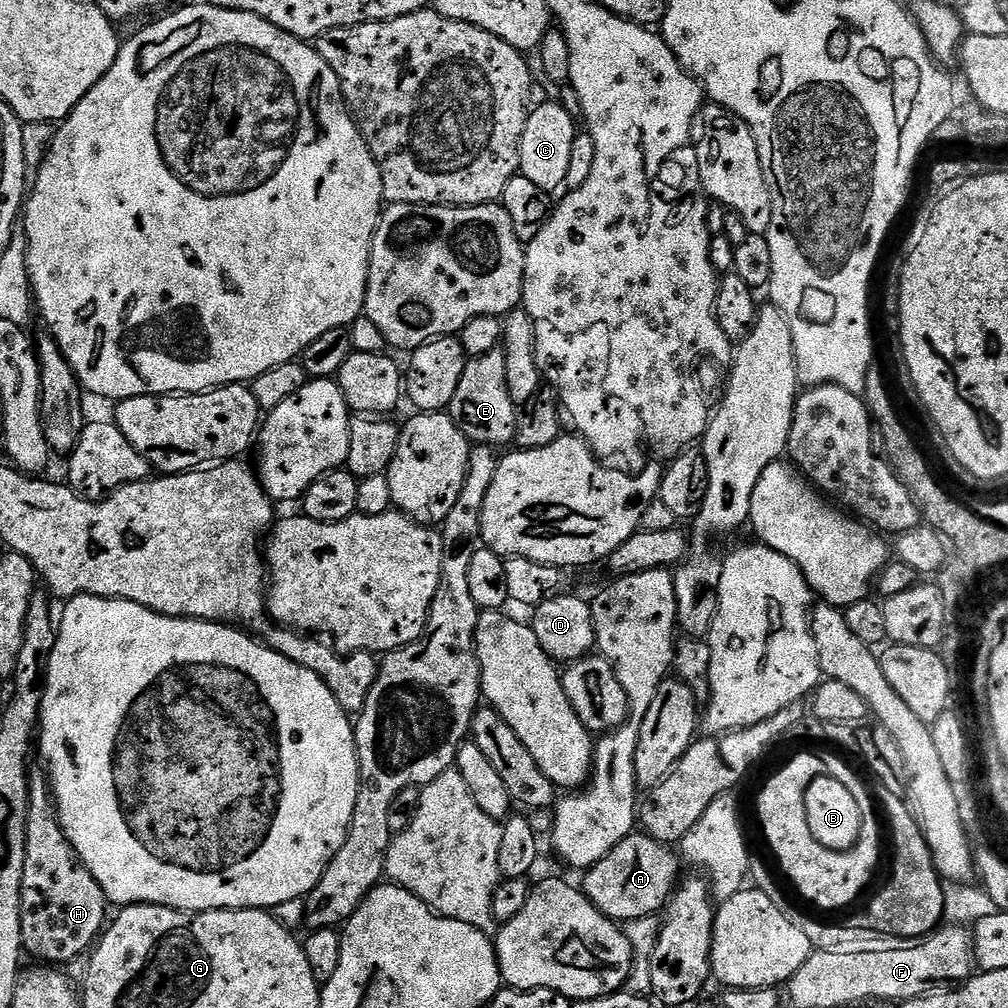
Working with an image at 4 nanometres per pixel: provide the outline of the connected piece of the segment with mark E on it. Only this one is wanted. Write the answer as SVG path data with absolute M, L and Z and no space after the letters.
M500 348L469 359L447 411L458 430L462 430L464 437L473 445L489 444L499 449L500 444L511 445L515 441L518 406L510 398L510 390L506 390L506 358Z

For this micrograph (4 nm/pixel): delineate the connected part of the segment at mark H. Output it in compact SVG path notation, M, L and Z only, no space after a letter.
M33 775L28 789L30 810L26 830L26 870L22 874L22 942L25 953L36 959L33 961L64 966L62 964L78 959L97 943L109 919L110 905L102 886L80 860L60 825L47 775Z

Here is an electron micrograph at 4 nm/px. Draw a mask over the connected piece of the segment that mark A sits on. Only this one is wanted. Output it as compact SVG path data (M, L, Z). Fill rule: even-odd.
M633 834L622 838L622 842L602 858L602 862L583 873L582 891L608 920L627 922L655 917L672 899L678 887L682 876L680 864L681 857L669 845L659 844L647 834Z

